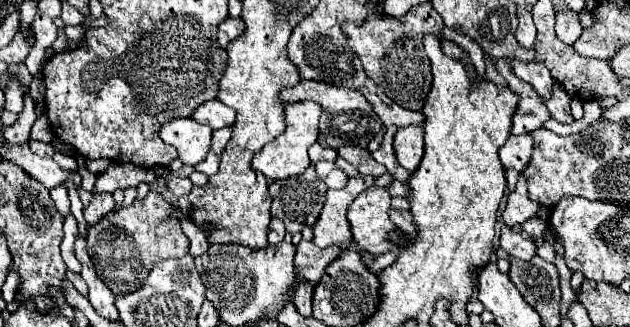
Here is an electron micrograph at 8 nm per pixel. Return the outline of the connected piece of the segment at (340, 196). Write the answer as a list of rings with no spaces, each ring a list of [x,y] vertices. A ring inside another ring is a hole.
[[[358,175],[358,177],[348,179],[348,183],[342,191],[328,191],[324,209],[318,217],[318,221],[312,225],[312,231],[314,231],[312,243],[314,245],[318,245],[320,249],[326,249],[332,245],[346,249],[350,245],[352,233],[350,233],[350,227],[346,221],[348,205],[354,201],[354,197],[358,197],[372,183],[374,183],[372,177]]]

